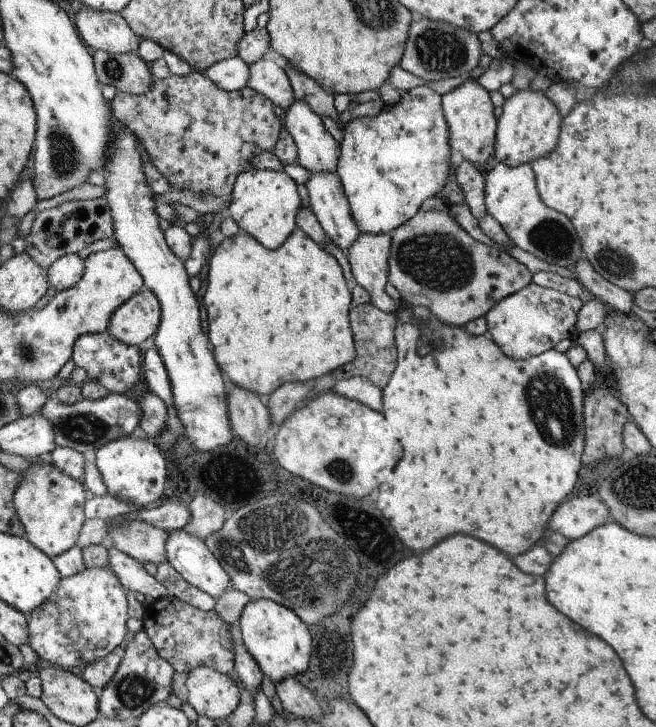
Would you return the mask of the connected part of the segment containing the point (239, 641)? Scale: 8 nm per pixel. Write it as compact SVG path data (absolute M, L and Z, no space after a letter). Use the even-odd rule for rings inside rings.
M239 623L231 624L230 630L231 638L235 640L236 670L238 670L238 676L240 676L243 685L248 692L251 692L253 697L255 690L260 688L263 672L244 644Z

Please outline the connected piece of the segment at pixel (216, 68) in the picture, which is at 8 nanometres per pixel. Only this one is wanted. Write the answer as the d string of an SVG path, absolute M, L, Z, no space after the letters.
M240 56L218 61L204 72L219 87L227 91L239 91L248 87L250 65Z

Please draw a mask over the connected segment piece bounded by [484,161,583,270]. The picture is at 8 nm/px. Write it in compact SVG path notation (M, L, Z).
M494 161L484 181L485 207L505 230L508 240L519 246L524 252L530 252L546 260L548 264L556 264L560 268L572 270L576 261L583 256L583 250L575 231L573 222L557 210L551 209L541 201L535 174L530 163L517 167L509 167Z

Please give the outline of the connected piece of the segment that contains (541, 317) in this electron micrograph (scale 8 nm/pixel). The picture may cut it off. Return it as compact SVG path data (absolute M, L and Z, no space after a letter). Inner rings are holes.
M531 282L518 292L497 302L485 314L488 334L502 349L502 352L513 359L525 359L554 349L562 340L575 339L575 330L580 309L585 304L580 297L571 297L558 290L541 287Z

